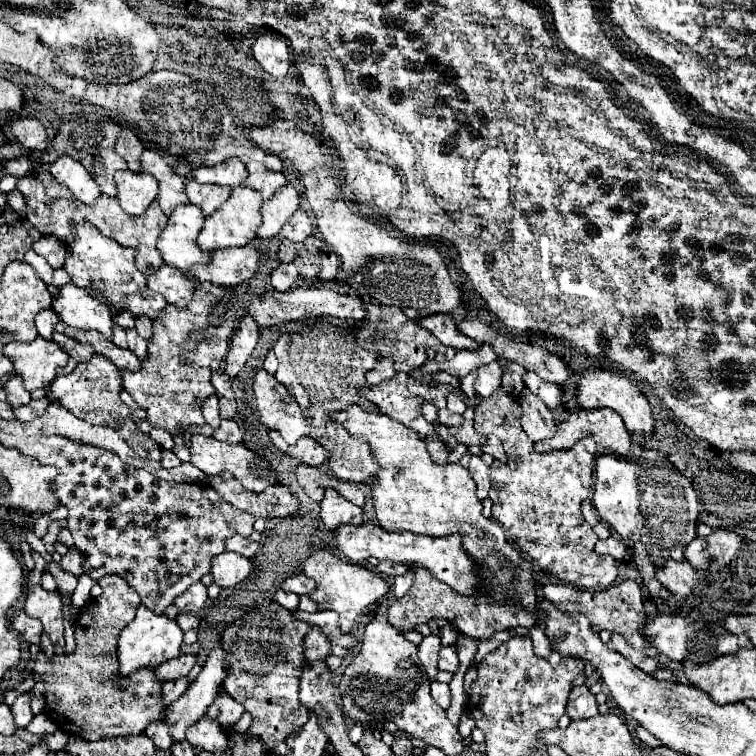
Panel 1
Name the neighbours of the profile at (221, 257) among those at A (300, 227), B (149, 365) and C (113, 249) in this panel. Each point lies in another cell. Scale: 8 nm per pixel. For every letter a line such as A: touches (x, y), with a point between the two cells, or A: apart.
A: apart
B: touches (212, 283)
C: apart

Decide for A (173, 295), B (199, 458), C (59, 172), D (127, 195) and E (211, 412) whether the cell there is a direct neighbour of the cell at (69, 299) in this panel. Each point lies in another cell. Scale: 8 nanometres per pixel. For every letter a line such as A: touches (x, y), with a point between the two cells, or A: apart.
A: apart
B: apart
C: apart
D: apart
E: apart

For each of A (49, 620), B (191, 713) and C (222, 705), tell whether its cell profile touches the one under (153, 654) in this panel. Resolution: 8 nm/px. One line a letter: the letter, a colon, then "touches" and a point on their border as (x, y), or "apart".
A: apart
B: apart
C: apart

